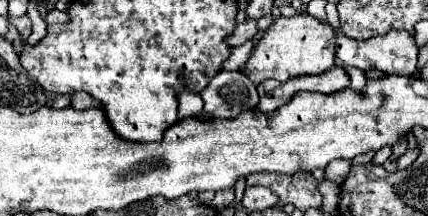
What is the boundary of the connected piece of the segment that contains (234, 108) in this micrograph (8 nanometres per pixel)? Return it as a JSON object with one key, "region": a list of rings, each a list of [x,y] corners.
{"region":[[[219,72],[205,90],[199,92],[205,102],[203,112],[215,118],[235,118],[259,102],[257,86],[243,72]]]}

